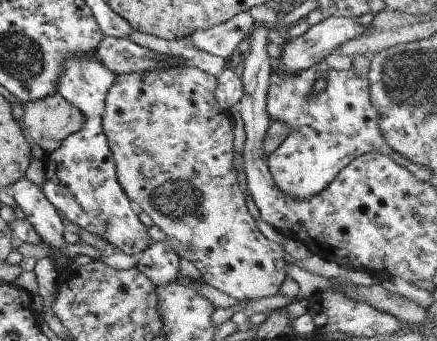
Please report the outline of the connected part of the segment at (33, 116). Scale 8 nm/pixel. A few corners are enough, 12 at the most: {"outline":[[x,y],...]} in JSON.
{"outline":[[54,92],[22,104],[27,139],[49,153],[82,114]]}

